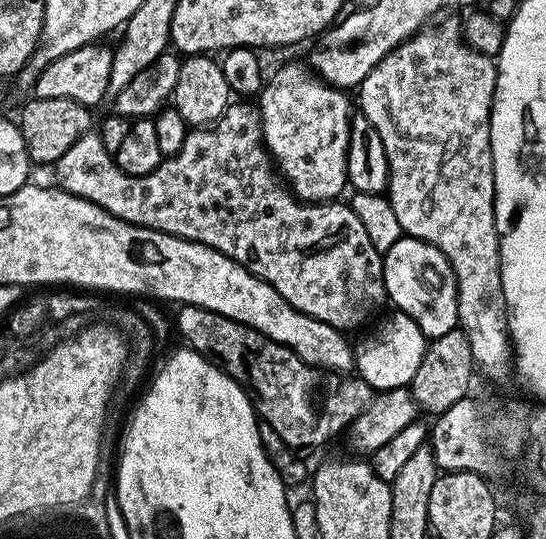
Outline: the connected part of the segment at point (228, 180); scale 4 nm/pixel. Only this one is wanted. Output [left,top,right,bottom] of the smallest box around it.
[55,101,386,332]

